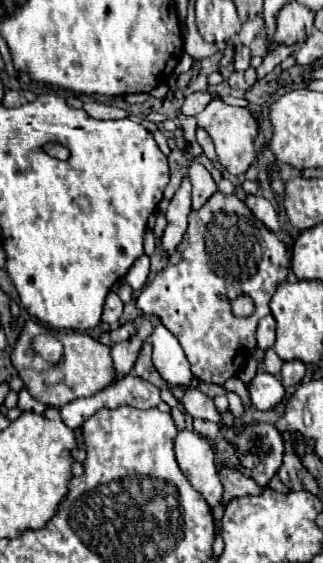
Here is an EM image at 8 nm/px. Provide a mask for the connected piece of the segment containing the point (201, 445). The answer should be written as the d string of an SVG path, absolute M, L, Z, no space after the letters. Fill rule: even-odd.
M183 429L175 437L175 457L189 483L207 499L211 507L215 507L221 499L223 487L215 467L215 451L209 441L197 431Z

